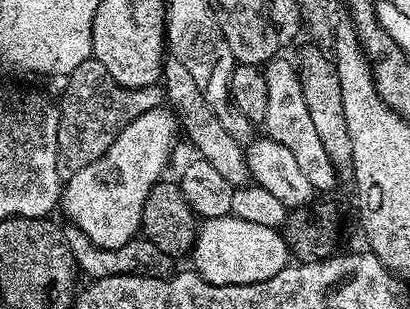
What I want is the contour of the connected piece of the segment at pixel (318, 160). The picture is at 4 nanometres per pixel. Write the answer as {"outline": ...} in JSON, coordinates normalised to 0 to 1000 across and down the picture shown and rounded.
{"outline":[[[693,188],[651,197],[641,220],[641,249],[651,269],[651,340],[641,372],[639,411],[651,411],[649,437],[671,453],[695,485],[724,511],[724,537],[734,537],[734,563],[754,576],[754,589],[780,625],[798,621],[817,595],[822,547],[807,534],[802,498],[783,472],[783,447],[773,447],[773,421],[763,421],[763,382],[754,382],[754,356],[739,314],[739,269],[729,259],[722,210]]]}

